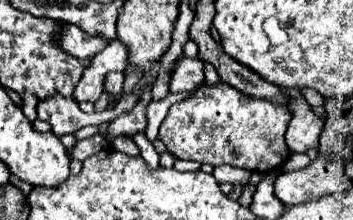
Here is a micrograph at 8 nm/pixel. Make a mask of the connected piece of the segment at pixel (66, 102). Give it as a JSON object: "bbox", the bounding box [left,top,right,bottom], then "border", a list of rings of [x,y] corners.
{"bbox":[38,92,139,137],"border":[[[130,92],[123,95],[114,109],[87,114],[80,111],[74,99],[64,99],[56,95],[52,99],[38,103],[38,117],[52,125],[52,133],[56,137],[62,137],[68,133],[76,133],[80,127],[86,127],[86,125],[111,122],[123,113],[130,112],[139,100],[137,95]]]}

